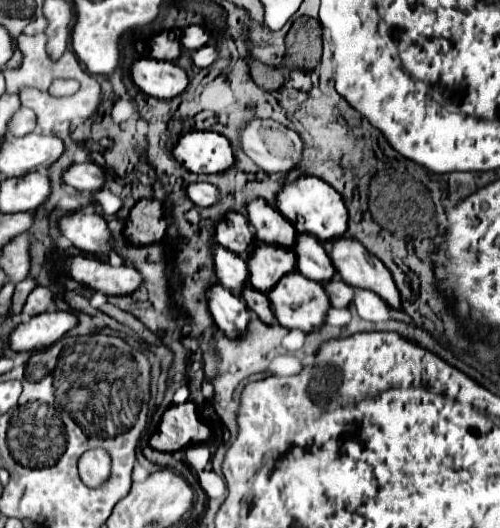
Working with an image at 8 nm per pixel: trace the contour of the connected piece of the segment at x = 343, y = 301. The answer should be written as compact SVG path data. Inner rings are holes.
M333 278L331 282L327 282L325 290L329 292L333 308L349 308L349 304L355 298L355 290L349 284L345 284L341 278Z

